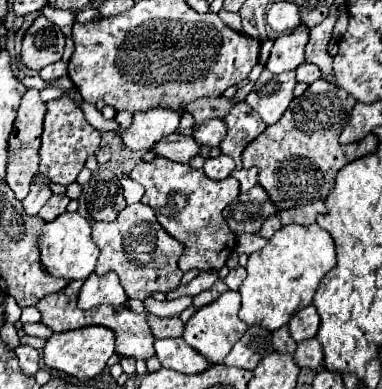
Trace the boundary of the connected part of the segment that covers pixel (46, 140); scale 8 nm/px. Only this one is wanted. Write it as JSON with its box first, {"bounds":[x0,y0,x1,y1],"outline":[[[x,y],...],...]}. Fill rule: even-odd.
{"bounds":[40,95,100,185],"outline":[[[70,95],[48,101],[42,147],[40,147],[40,173],[50,177],[52,183],[68,185],[76,181],[78,173],[84,169],[86,157],[98,151],[98,147],[100,147],[100,133],[84,119],[84,113],[80,111],[80,107]],[[68,147],[74,147],[74,153]]]}

